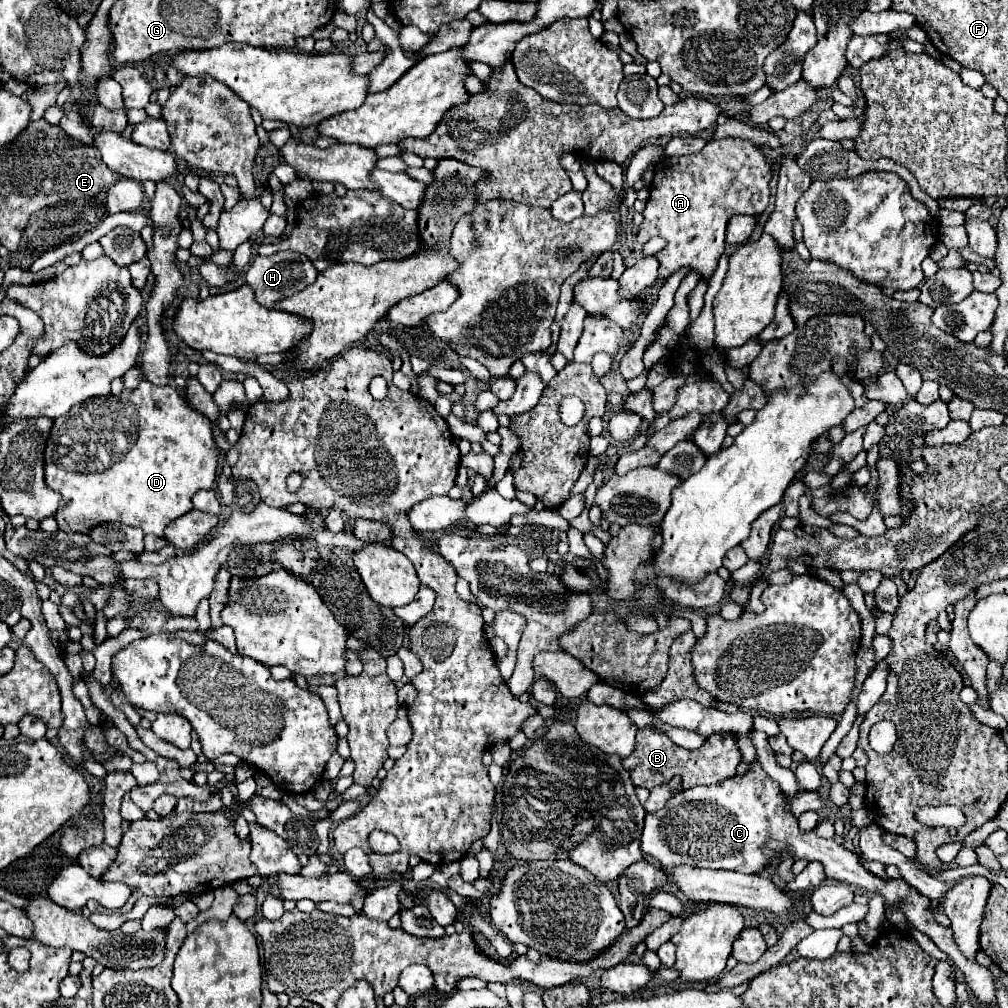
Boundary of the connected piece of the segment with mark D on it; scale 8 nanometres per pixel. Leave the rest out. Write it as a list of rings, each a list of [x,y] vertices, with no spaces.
[[[142,381],[142,385],[138,385],[132,391],[124,389],[120,395],[108,393],[104,397],[90,397],[90,399],[82,401],[82,405],[74,405],[74,409],[70,409],[70,413],[54,419],[52,429],[50,429],[50,437],[48,437],[46,449],[44,449],[44,481],[50,489],[54,489],[62,495],[62,505],[58,507],[56,521],[58,521],[58,527],[66,533],[88,533],[92,527],[102,525],[102,523],[122,523],[122,525],[142,529],[144,535],[164,537],[166,525],[170,521],[186,515],[192,509],[192,495],[200,489],[212,489],[214,479],[216,479],[216,467],[218,467],[218,449],[212,439],[210,419],[206,415],[202,415],[200,411],[192,409],[188,405],[186,397],[178,389],[174,389],[170,385],[156,387],[150,381]]]

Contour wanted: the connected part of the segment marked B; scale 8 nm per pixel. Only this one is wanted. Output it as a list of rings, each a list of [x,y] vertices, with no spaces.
[[[638,729],[636,749],[632,751],[630,757],[622,759],[622,765],[624,769],[630,771],[632,783],[636,787],[646,787],[648,791],[652,791],[654,787],[668,783],[674,775],[680,775],[682,785],[678,793],[696,785],[712,785],[712,783],[730,779],[736,775],[738,763],[740,763],[740,751],[734,741],[734,733],[728,733],[728,735],[714,733],[708,737],[708,741],[700,749],[688,751],[674,745],[662,731],[656,731],[656,729]]]

